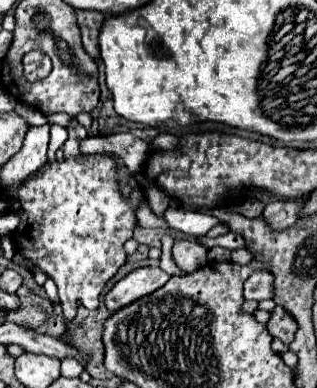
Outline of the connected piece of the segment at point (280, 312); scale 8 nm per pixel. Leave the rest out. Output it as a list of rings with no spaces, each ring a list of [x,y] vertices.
[[[276,305],[270,313],[270,321],[266,323],[266,329],[272,337],[280,339],[284,345],[290,345],[294,341],[294,333],[298,329],[298,323],[282,305]]]

